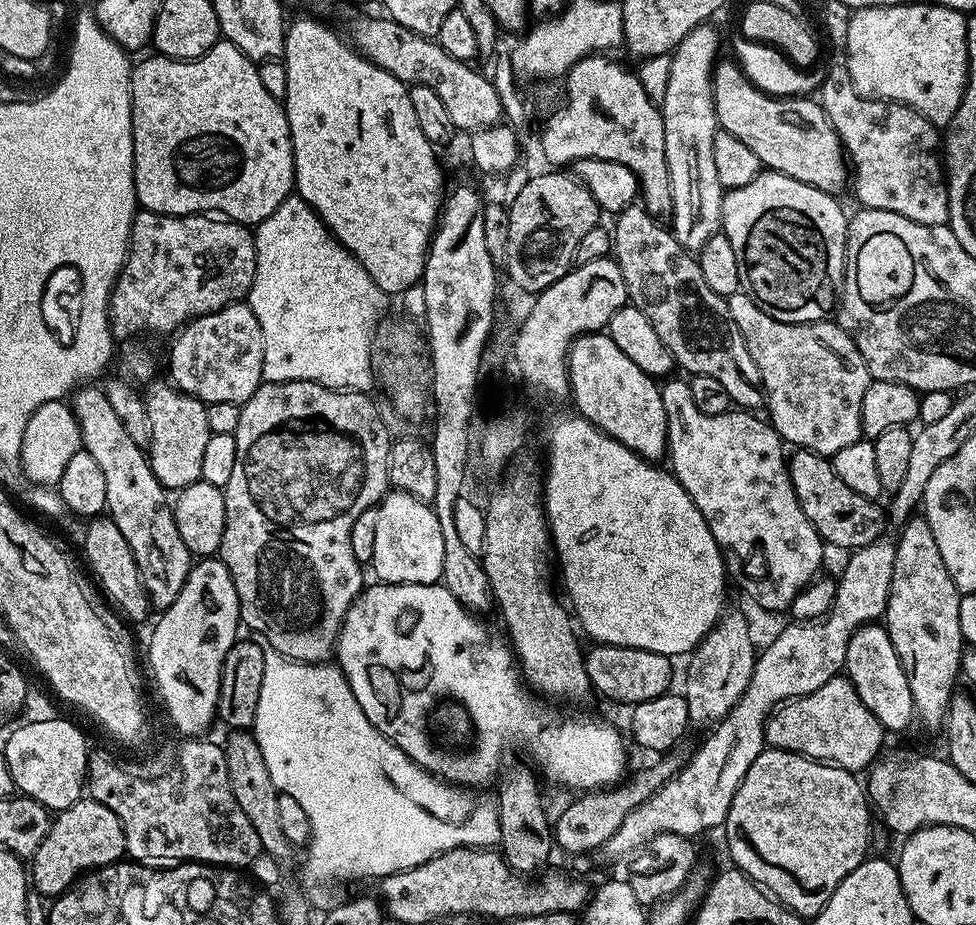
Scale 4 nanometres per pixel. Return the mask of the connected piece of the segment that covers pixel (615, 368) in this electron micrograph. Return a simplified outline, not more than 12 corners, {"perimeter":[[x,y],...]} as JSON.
{"perimeter":[[603,331],[568,351],[575,411],[659,461],[660,384]]}

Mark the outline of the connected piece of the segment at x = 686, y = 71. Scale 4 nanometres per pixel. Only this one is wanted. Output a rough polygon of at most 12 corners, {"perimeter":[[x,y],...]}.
{"perimeter":[[698,25],[670,54],[659,101],[672,237],[693,254],[721,231],[712,73]]}

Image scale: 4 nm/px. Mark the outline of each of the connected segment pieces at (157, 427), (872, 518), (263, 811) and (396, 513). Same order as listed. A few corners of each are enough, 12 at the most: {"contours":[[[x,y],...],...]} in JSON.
{"contours":[[[171,383],[146,393],[146,451],[166,490],[200,480],[214,425]],[[796,450],[788,476],[825,545],[855,550],[886,532],[876,500],[831,459]],[[255,735],[224,744],[230,786],[277,860],[299,849],[279,824],[280,793]],[[389,491],[378,505],[375,579],[435,584],[442,526],[431,503]]]}

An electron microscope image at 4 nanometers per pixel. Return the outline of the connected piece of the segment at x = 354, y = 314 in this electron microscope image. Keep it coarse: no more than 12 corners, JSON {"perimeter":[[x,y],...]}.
{"perimeter":[[298,194],[255,225],[264,380],[371,393],[386,293]]}

